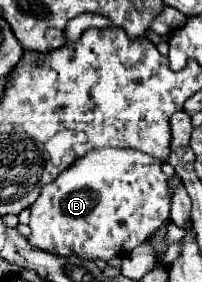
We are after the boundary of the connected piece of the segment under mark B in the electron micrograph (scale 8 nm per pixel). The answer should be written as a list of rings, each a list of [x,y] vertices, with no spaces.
[[[97,148],[97,152],[87,152],[53,180],[53,184],[45,186],[45,192],[31,206],[31,238],[29,242],[43,252],[53,252],[55,256],[81,256],[83,260],[111,260],[113,256],[121,256],[131,252],[135,246],[143,244],[157,232],[167,220],[171,210],[171,194],[169,194],[169,178],[161,170],[161,162],[145,152],[137,152],[133,148]]]

